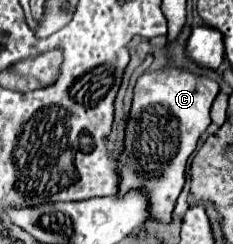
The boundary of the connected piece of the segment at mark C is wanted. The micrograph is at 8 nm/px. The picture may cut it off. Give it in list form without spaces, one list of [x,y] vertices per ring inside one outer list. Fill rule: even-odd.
[[[171,65],[161,71],[147,71],[139,77],[125,133],[125,151],[119,159],[119,191],[147,191],[151,197],[151,219],[163,223],[171,221],[171,211],[185,183],[187,159],[211,123],[209,109],[217,93],[217,81]]]

